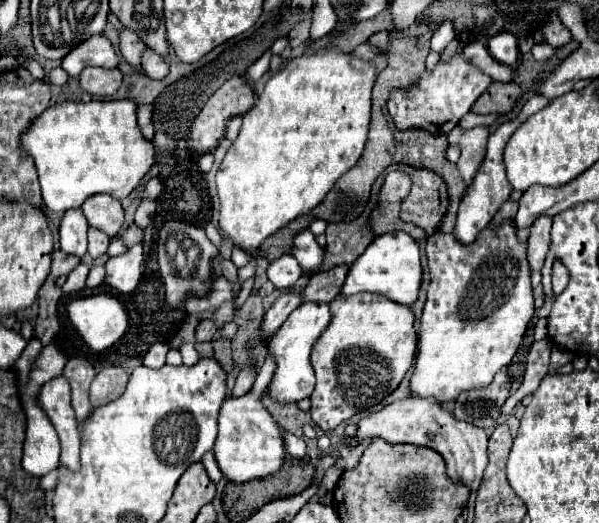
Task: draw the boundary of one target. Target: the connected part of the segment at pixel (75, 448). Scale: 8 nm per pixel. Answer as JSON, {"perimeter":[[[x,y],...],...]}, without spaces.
{"perimeter":[[[65,376],[45,382],[37,394],[37,404],[49,416],[61,442],[61,462],[69,470],[79,470],[79,430],[71,408],[71,388]]]}

